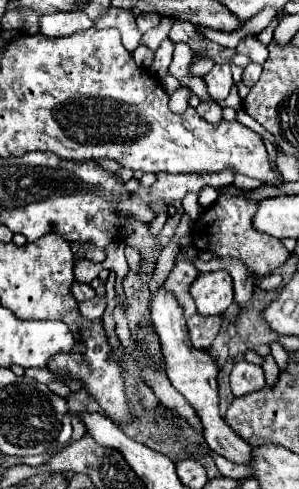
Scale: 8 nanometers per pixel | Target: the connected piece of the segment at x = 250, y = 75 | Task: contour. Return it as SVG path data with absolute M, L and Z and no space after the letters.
M249 64L245 70L243 70L243 84L245 86L253 86L257 80L259 80L259 76L261 76L261 66L259 64Z

